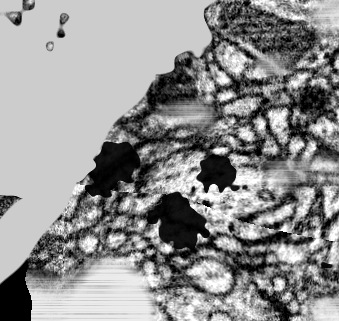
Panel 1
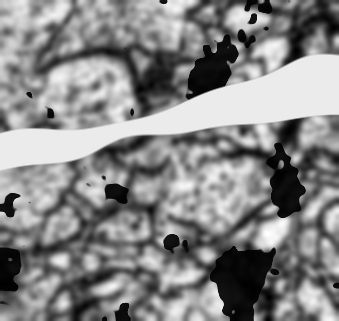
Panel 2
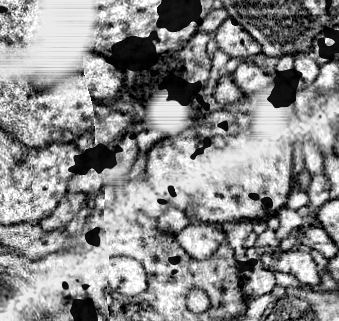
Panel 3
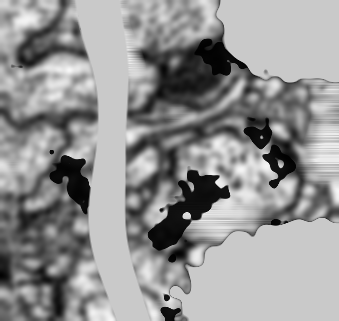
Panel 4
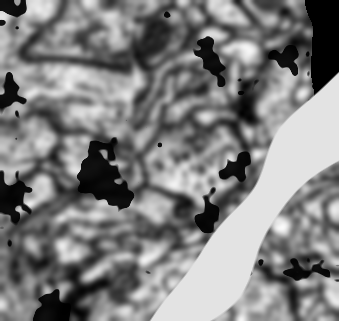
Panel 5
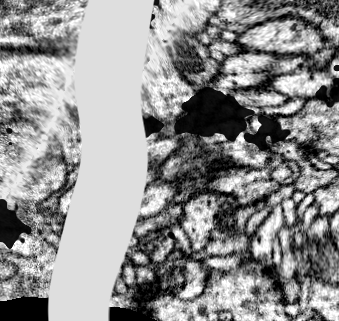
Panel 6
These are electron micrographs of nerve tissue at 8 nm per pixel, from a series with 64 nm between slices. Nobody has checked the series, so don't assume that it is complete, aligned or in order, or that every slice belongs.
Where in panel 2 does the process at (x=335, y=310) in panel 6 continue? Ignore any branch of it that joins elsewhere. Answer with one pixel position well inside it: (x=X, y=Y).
(x=312, y=298)

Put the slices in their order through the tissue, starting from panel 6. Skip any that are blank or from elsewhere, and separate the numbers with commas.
6, 5, 2, 1, 4, 3

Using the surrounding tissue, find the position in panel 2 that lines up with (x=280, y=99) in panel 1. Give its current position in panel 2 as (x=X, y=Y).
(x=280, y=40)

